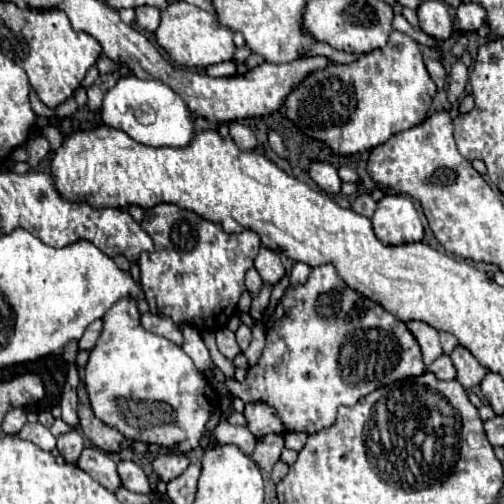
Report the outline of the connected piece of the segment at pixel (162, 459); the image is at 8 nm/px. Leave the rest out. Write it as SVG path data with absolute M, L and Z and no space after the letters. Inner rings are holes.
M164 453L164 455L158 455L152 465L154 465L154 473L158 475L158 479L168 483L170 479L176 479L178 475L182 475L188 463L190 463L188 457L182 453Z

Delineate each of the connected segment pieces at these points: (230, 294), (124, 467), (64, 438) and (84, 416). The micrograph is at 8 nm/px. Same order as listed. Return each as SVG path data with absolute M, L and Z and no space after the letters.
M168 203L146 209L140 225L154 241L154 253L150 253L148 259L144 259L146 263L140 265L140 279L144 277L142 289L150 311L158 315L164 313L174 319L174 323L190 323L198 331L224 329L228 319L236 313L240 293L246 289L244 273L254 265L254 257L258 255L262 245L260 237L250 229L228 235L220 223L210 223L194 211L186 211Z
M125 460L118 463L116 467L118 467L118 475L122 479L122 487L126 487L128 491L134 491L134 493L148 493L148 479L136 463Z
M70 431L58 437L58 451L66 459L66 463L76 463L84 449L84 441L78 431Z
M84 383L78 385L78 419L80 419L80 427L82 427L84 435L98 449L102 449L106 453L120 453L128 447L128 439L120 431L104 425L100 419L94 417Z

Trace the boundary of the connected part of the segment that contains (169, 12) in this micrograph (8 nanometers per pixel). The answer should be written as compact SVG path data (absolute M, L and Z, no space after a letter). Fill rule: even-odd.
M176 1L172 5L168 5L164 11L162 11L162 19L160 19L160 27L156 29L156 41L160 47L166 49L166 53L180 65L186 65L186 67L196 67L196 69L206 69L210 65L218 65L218 63L224 63L224 61L232 61L234 59L234 53L236 53L236 45L232 41L232 31L226 29L226 27L214 27L212 25L212 19L216 19L214 15L210 15L208 11L202 11L198 9L196 5L188 5L184 1Z

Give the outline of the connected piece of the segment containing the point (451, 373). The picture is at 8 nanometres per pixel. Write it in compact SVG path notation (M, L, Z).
M442 355L440 359L436 359L428 367L428 371L434 371L438 379L456 379L456 367L448 355Z

